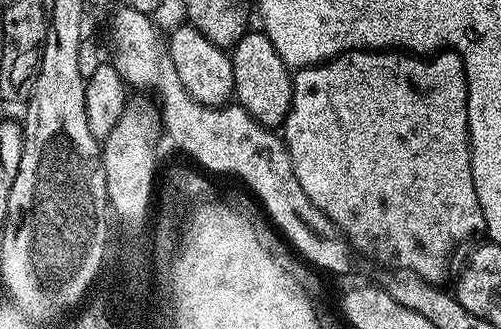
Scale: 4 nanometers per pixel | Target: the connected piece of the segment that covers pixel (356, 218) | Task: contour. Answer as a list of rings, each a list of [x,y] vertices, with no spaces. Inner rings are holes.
[[[358,50],[356,52],[343,52],[340,56],[335,56],[331,60],[325,61],[324,64],[314,64],[312,68],[298,68],[292,73],[293,78],[293,97],[289,113],[283,125],[283,141],[285,148],[289,152],[291,166],[294,168],[295,178],[298,179],[299,186],[303,188],[303,193],[313,204],[318,213],[325,215],[345,240],[351,245],[352,251],[359,254],[362,252],[369,260],[393,260],[393,264],[402,273],[412,274],[426,283],[440,285],[442,283],[441,275],[445,272],[445,255],[452,250],[456,244],[461,244],[464,240],[469,240],[472,236],[482,235],[485,232],[485,219],[483,210],[479,206],[479,198],[475,194],[475,182],[473,181],[473,171],[471,170],[471,149],[469,146],[469,87],[465,77],[465,61],[461,55],[452,50],[441,50],[428,58],[418,58],[413,54],[402,54],[397,50]]]

